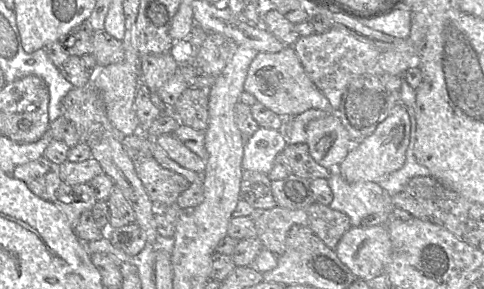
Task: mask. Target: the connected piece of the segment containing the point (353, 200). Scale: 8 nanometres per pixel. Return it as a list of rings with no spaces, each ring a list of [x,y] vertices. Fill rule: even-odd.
[[[330,170],[331,176],[327,179],[332,191],[333,199],[329,207],[346,214],[351,222],[351,226],[359,227],[362,219],[370,214],[390,215],[393,210],[391,197],[383,188],[375,182],[348,183],[336,170]]]

